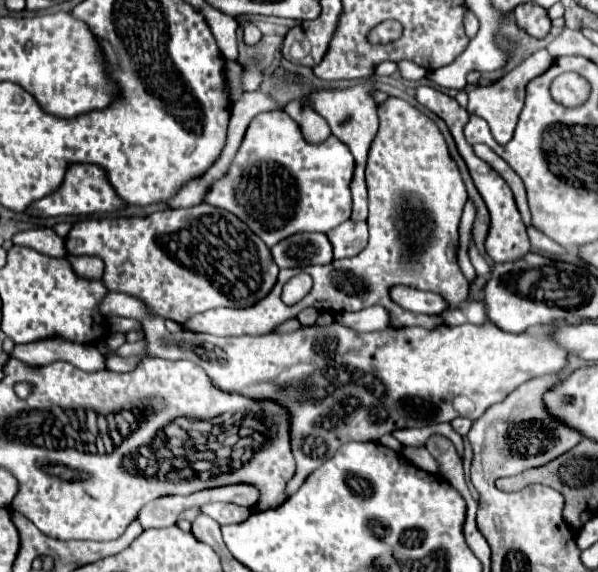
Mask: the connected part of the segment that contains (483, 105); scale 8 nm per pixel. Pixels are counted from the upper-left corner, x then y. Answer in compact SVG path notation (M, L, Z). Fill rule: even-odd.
M541 49L537 53L533 53L531 57L527 57L519 67L515 67L511 73L503 75L495 85L491 87L473 87L469 91L469 105L467 105L467 111L471 115L479 115L481 119L485 119L491 127L491 133L497 141L509 141L513 137L513 131L515 131L515 125L517 125L517 119L519 119L519 113L525 105L525 87L531 79L539 77L541 73L547 71L547 67L553 63L551 55L547 53L547 49Z

